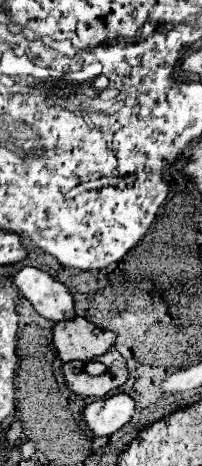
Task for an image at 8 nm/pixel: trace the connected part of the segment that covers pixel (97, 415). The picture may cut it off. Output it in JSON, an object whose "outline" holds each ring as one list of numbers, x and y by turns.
{"outline":[[116,393,88,403,82,411,82,419,94,435,112,435,130,421,132,413,134,401,126,393]]}

